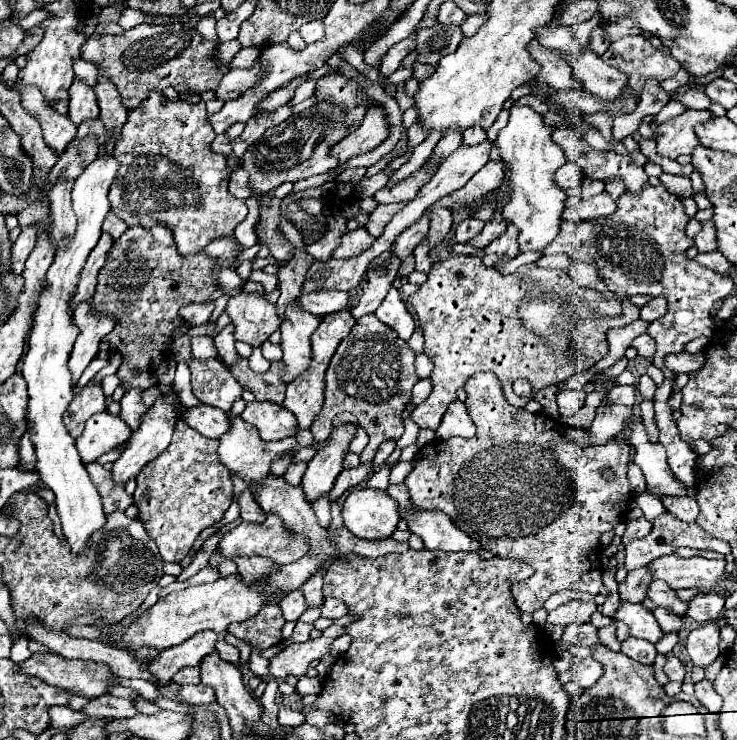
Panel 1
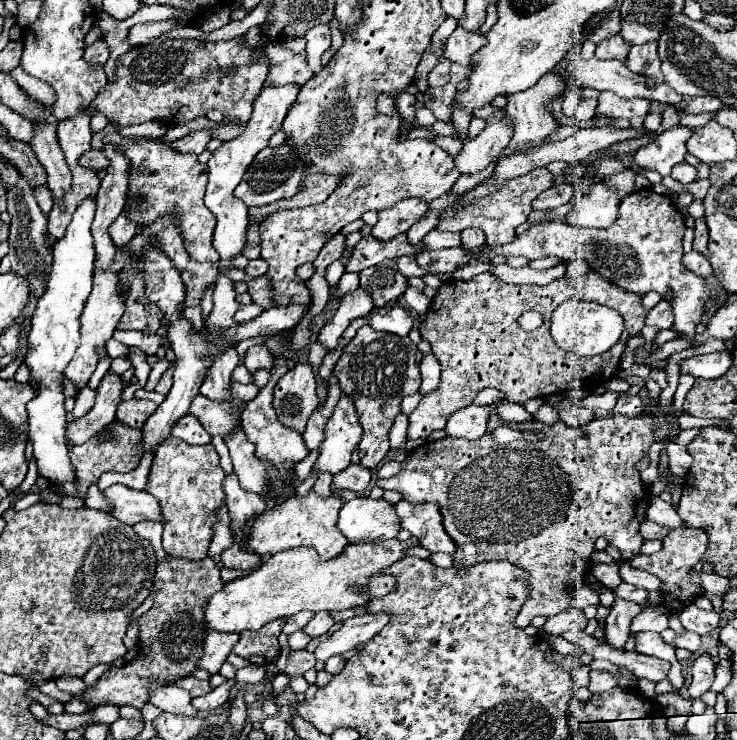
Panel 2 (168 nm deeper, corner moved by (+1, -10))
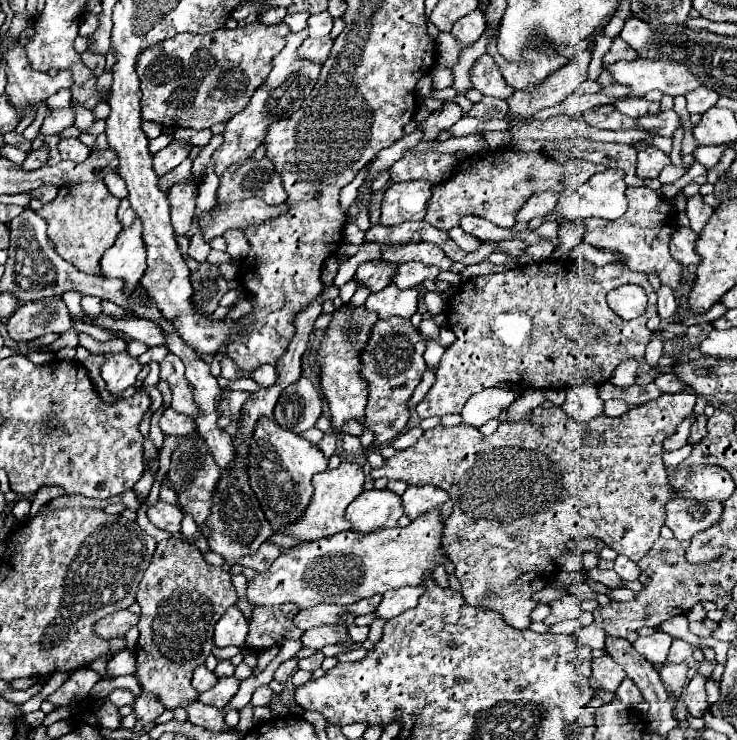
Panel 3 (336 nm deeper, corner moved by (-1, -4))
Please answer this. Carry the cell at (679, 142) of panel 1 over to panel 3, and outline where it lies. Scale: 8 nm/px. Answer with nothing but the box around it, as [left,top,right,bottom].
[636,146,672,178]

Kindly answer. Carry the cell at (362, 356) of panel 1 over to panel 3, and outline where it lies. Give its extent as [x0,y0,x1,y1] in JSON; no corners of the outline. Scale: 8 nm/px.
[360,318,426,448]

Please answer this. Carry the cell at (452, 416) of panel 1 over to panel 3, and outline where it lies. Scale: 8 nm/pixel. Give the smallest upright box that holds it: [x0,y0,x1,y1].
[460,388,516,428]

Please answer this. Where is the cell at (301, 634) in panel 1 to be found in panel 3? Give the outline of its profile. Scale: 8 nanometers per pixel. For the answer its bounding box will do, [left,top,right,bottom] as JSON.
[274,658,298,682]

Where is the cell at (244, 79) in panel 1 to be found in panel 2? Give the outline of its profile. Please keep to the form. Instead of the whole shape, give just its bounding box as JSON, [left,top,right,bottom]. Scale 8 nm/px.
[264,42,312,84]

